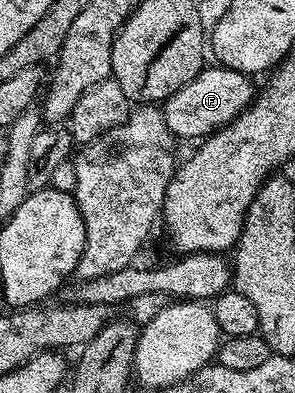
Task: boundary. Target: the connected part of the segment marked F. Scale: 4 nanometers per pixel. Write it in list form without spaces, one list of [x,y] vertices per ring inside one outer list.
[[[220,66],[202,68],[199,75],[191,78],[191,82],[187,82],[187,86],[183,86],[164,101],[163,111],[167,130],[171,130],[171,134],[178,141],[197,142],[206,136],[212,136],[214,132],[227,126],[244,108],[253,103],[255,99],[253,83],[250,77],[230,68]]]

